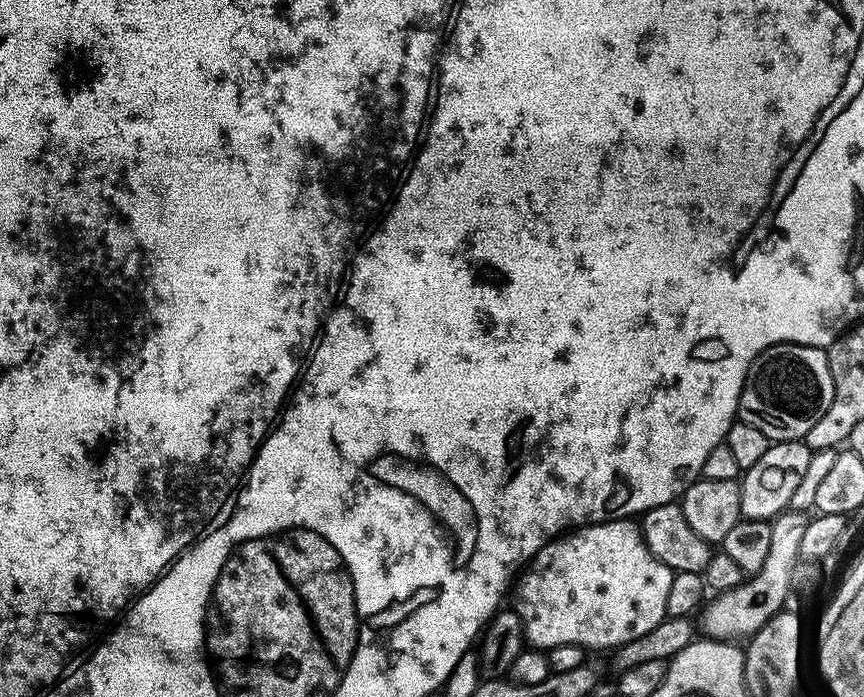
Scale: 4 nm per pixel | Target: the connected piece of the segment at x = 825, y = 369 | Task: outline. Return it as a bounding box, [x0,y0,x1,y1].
[739,344,834,442]

